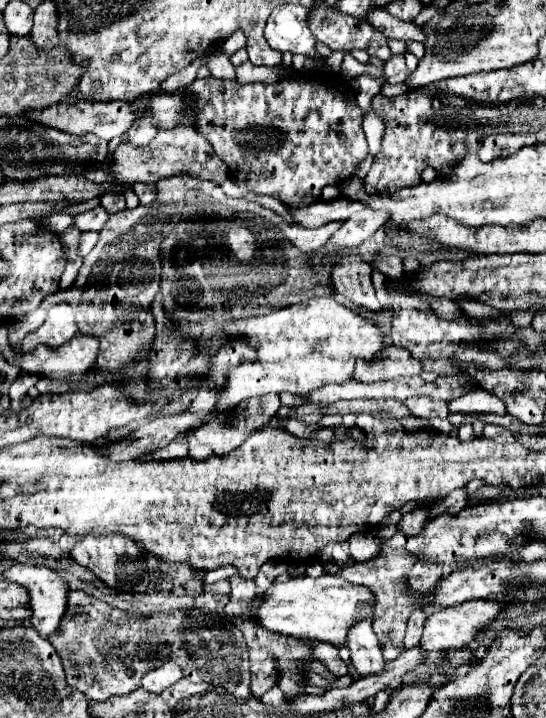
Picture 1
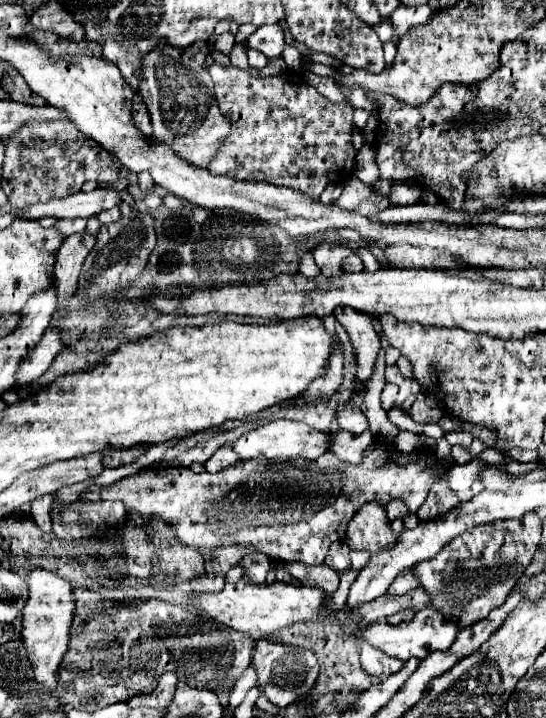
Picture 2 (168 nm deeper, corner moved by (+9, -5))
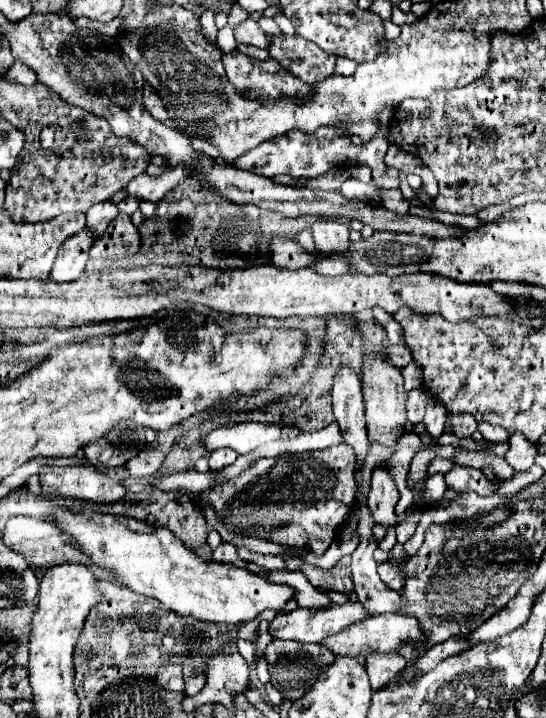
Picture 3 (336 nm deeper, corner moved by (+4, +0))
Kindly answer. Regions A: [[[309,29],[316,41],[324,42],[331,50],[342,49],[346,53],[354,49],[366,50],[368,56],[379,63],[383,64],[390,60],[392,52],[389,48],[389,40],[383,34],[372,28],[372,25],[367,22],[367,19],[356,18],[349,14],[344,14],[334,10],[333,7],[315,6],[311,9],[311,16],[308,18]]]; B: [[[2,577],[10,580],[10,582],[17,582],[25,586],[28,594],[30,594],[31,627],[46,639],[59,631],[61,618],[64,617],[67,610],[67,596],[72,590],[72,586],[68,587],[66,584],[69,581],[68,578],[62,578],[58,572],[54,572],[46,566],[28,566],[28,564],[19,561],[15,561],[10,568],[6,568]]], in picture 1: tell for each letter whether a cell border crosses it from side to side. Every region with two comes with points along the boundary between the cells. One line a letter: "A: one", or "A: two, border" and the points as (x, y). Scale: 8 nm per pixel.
A: one
B: one

